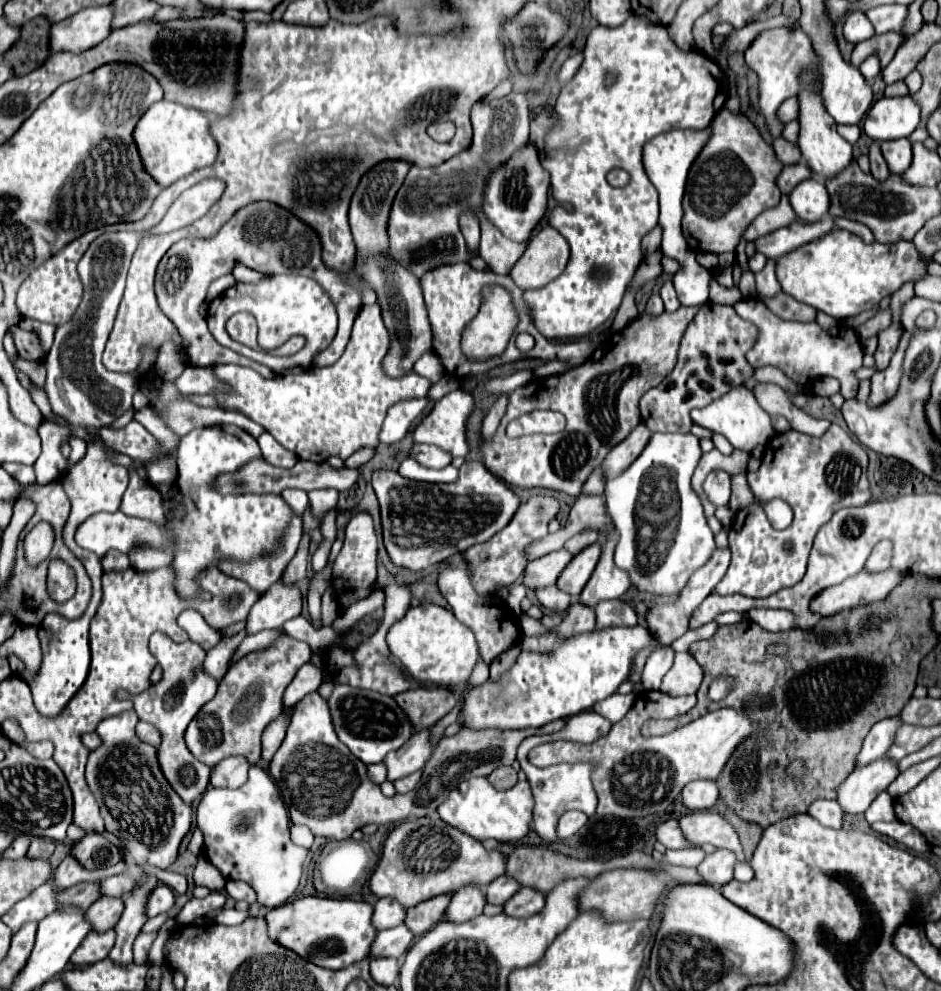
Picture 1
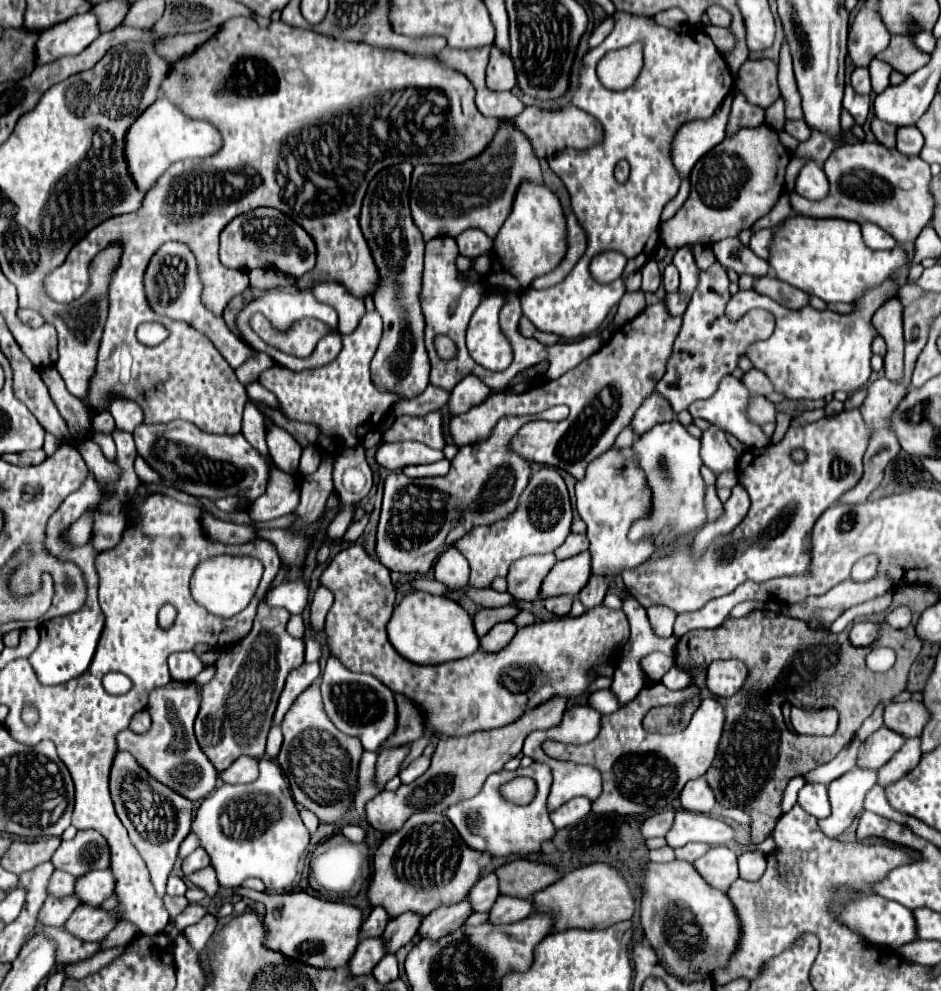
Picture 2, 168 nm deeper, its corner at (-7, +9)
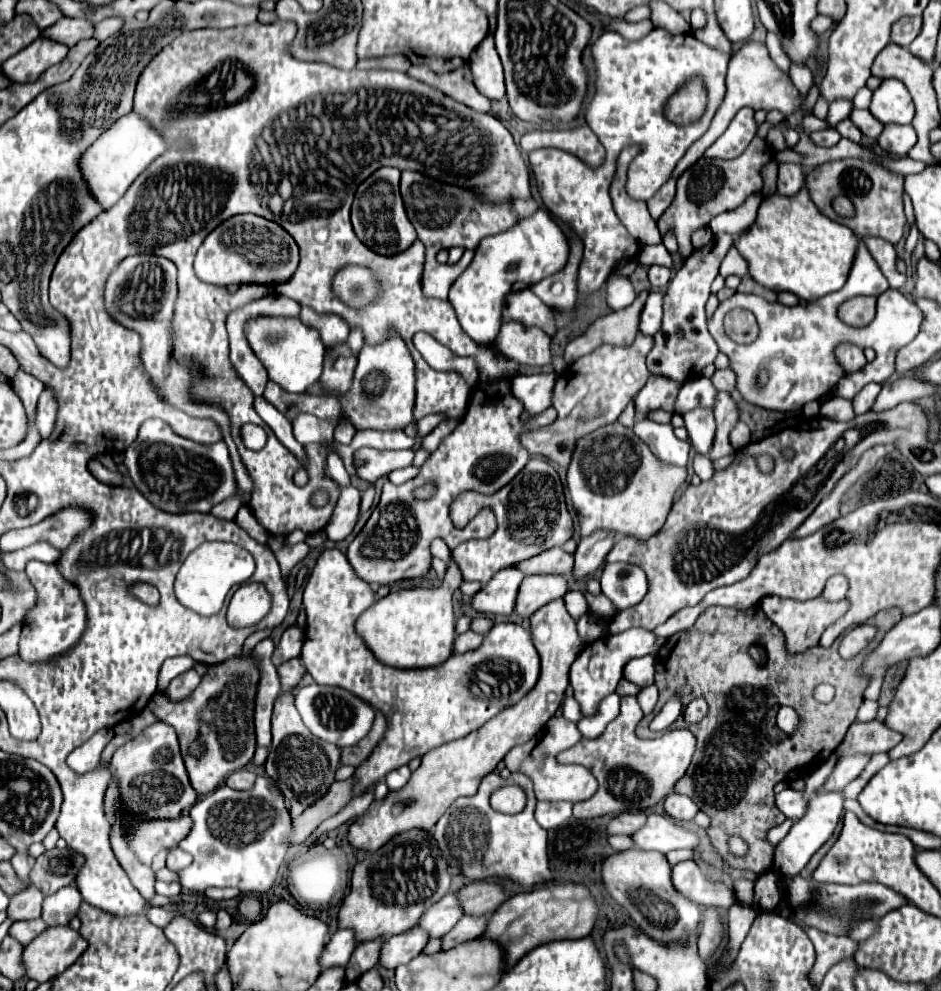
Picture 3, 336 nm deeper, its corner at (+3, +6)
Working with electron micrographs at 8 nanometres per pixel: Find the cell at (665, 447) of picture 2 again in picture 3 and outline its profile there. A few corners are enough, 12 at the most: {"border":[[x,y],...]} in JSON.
{"border":[[640,419],[634,433],[668,465],[686,467],[690,443],[672,425]]}

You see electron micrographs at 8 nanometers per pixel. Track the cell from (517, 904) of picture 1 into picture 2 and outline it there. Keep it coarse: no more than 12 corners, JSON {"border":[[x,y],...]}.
{"border":[[498,896],[488,924],[512,924],[530,916],[532,900]]}

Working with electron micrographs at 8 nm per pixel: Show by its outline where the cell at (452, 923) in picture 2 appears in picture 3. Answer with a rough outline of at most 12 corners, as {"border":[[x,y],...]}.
{"border":[[422,927],[388,935],[380,965],[396,969],[430,941]]}

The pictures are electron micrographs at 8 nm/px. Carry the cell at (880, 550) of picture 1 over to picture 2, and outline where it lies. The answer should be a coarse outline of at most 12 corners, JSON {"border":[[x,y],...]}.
{"border":[[864,556],[850,572],[852,582],[876,576],[878,558]]}

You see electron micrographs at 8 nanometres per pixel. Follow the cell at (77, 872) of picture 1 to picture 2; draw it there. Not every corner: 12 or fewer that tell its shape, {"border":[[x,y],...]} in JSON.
{"border":[[54,870],[48,882],[50,896],[70,896],[76,878]]}

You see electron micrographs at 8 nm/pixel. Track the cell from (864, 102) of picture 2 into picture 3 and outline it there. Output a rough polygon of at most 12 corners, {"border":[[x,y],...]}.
{"border":[[850,119],[840,121],[836,125],[842,137],[858,143],[862,137]]}

